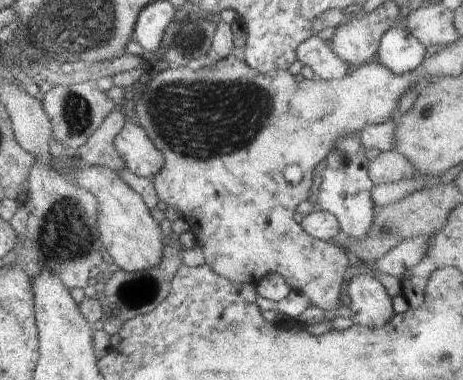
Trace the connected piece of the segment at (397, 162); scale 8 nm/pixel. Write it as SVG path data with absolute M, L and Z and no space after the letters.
M395 148L391 151L381 151L378 156L370 160L368 173L375 186L390 184L416 175L415 168Z

